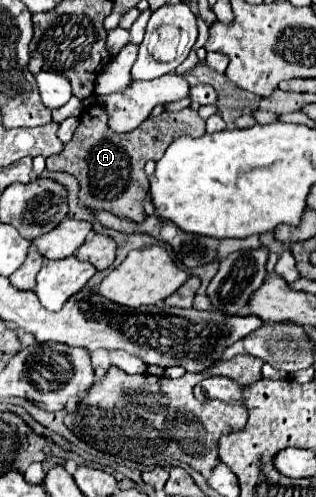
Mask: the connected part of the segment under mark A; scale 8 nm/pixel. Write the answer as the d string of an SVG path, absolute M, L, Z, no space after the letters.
M97 104L89 106L83 110L81 114L81 122L71 138L69 144L65 144L63 152L57 156L49 156L47 158L47 170L49 172L69 172L71 176L75 176L79 180L79 202L87 208L95 208L95 210L107 210L119 218L127 218L131 222L141 222L145 220L145 212L143 212L143 200L149 192L149 180L145 176L143 166L153 160L157 162L163 152L167 150L167 146L179 138L179 136L203 136L205 134L205 120L191 108L179 110L179 112L163 112L159 116L149 116L137 130L127 132L127 134L117 134L107 126L107 116L105 110L99 108Z

